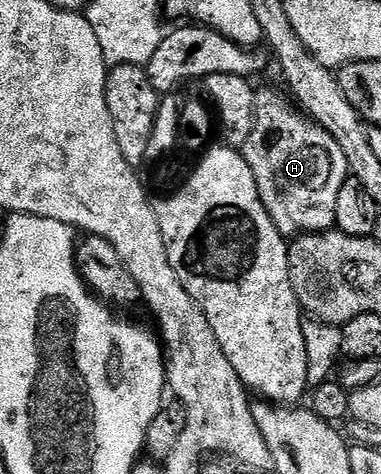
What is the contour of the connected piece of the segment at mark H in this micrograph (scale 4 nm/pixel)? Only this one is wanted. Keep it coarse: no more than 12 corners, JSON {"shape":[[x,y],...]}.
{"shape":[[257,91],[242,151],[284,237],[327,232],[342,146],[281,92]]}

